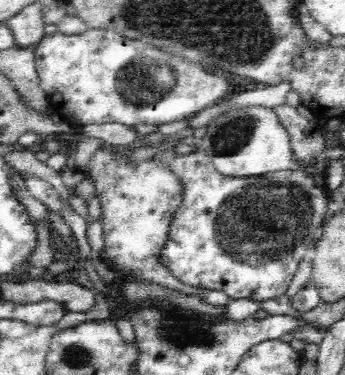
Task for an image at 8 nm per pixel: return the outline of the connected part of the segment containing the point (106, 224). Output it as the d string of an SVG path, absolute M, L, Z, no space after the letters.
M102 145L94 157L88 161L88 177L94 181L96 195L102 205L102 229L104 232L104 257L114 263L114 267L126 275L134 275L146 284L156 284L163 288L173 289L184 295L199 297L213 306L226 307L229 300L224 291L188 287L161 261L166 241L169 240L169 229L178 207L182 203L185 185L181 177L160 165L154 159L134 163L128 157L118 157L116 147Z

